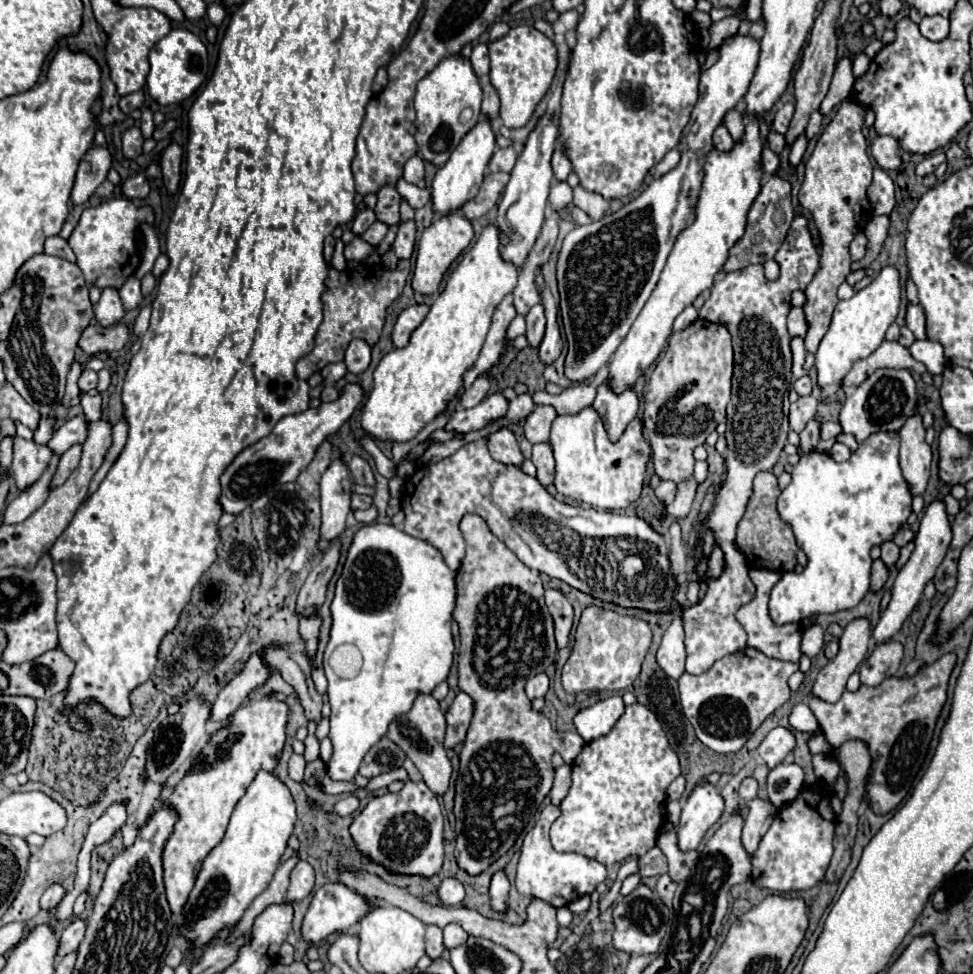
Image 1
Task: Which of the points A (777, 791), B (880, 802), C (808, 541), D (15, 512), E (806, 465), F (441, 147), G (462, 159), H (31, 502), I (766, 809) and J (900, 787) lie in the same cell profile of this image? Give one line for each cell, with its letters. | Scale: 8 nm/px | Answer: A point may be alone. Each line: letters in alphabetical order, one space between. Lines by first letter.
A
B J
C E
D H
F
G
I

